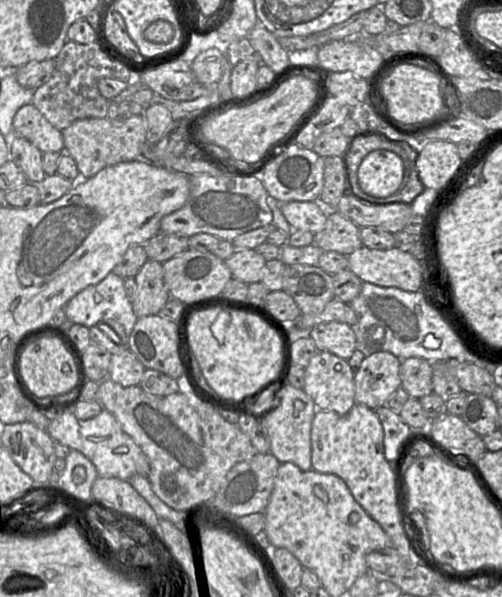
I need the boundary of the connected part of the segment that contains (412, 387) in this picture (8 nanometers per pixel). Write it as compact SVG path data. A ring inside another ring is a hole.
M410 357L401 361L401 386L410 398L420 399L433 392L433 364L426 359Z

